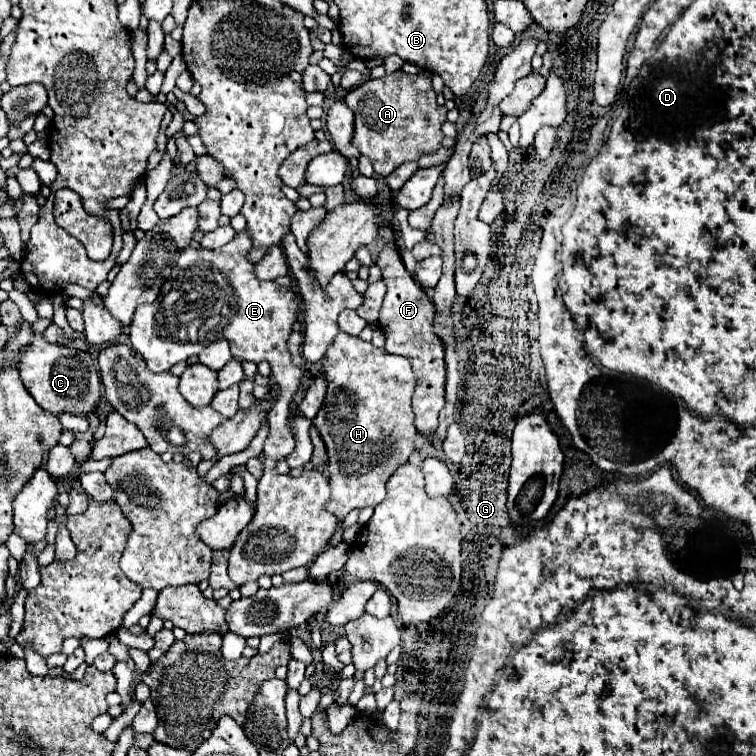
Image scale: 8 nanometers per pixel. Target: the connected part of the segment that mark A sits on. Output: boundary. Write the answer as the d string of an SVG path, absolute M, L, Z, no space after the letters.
M396 70L384 78L370 78L350 90L344 102L356 116L352 146L370 158L374 172L380 176L388 176L400 164L418 160L422 154L440 148L440 140L444 138L440 126L446 122L446 108L438 106L430 74L426 72L406 74L404 70Z

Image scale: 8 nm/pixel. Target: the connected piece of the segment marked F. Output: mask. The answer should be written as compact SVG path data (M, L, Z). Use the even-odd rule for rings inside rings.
M386 244L376 260L376 266L382 270L382 280L388 286L384 296L384 304L380 310L378 324L386 336L386 352L406 356L416 374L416 390L412 396L414 408L414 424L418 432L428 434L428 430L436 430L439 424L440 402L444 398L444 384L446 384L446 360L444 360L444 342L434 334L434 318L436 306L424 292L424 288L410 276L404 268L400 252Z

